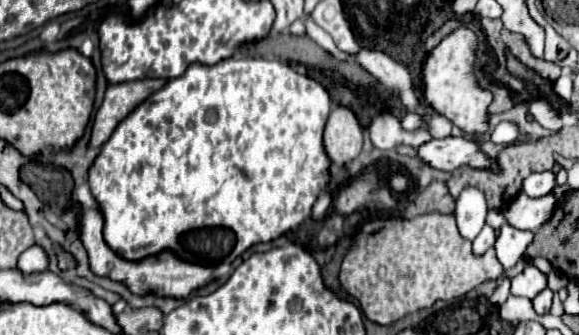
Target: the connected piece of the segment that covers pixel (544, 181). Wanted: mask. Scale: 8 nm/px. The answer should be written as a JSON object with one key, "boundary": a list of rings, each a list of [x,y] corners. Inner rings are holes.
{"boundary":[[[535,172],[533,176],[529,176],[525,180],[523,192],[531,198],[541,198],[541,196],[547,196],[553,186],[555,186],[555,174],[553,172]]]}

